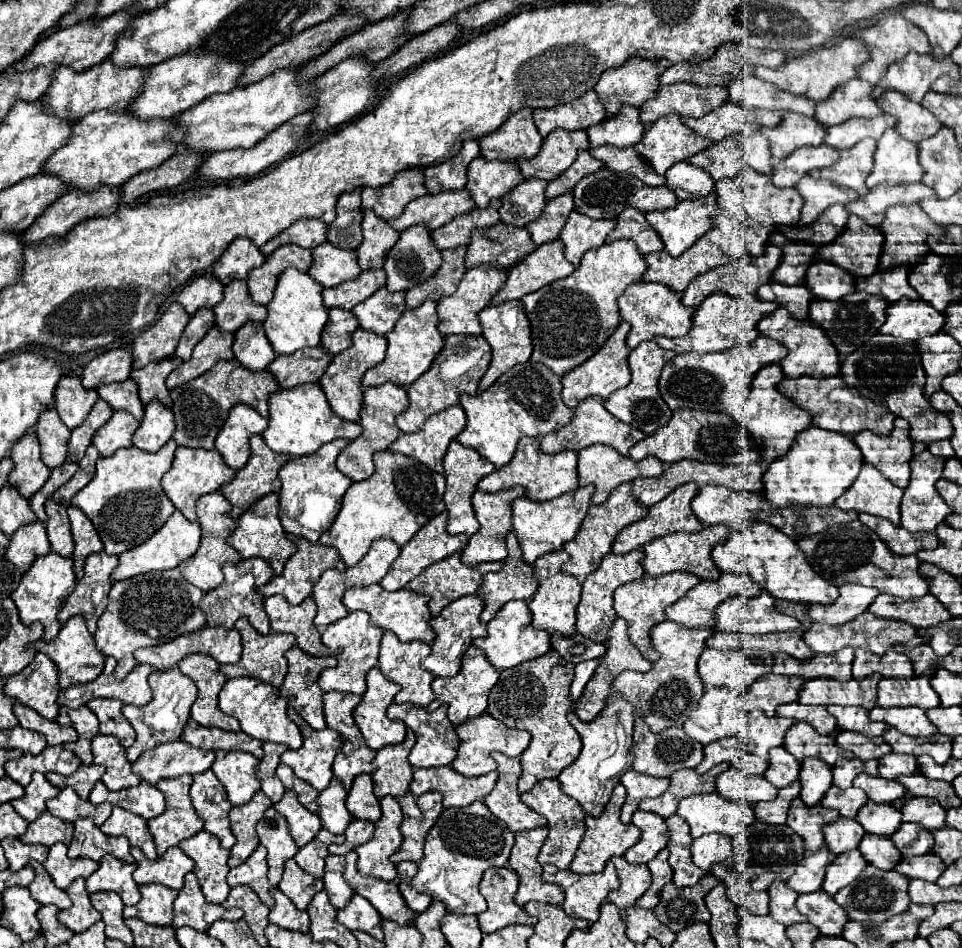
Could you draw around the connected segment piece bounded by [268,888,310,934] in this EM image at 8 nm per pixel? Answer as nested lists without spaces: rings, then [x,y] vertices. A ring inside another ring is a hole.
[[[272,888],[274,892],[274,900],[276,900],[276,906],[270,910],[270,922],[280,926],[280,928],[286,928],[286,930],[294,930],[294,932],[308,932],[310,928],[310,920],[308,920],[308,914],[298,910],[284,894],[280,894],[278,888]]]

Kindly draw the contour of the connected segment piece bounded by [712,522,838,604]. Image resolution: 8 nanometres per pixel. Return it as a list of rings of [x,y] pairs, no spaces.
[[[752,522],[744,530],[738,530],[718,542],[712,550],[712,560],[722,572],[750,576],[774,598],[812,604],[832,604],[838,598],[838,588],[820,578],[820,574],[808,566],[808,560],[804,558],[804,552],[798,548],[798,544],[768,522]]]

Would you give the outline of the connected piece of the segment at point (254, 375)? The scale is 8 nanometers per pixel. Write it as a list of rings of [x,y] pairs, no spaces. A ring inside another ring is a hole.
[[[220,360],[196,380],[190,380],[188,384],[170,390],[172,414],[176,422],[176,432],[172,434],[172,440],[178,446],[212,450],[218,430],[222,428],[232,406],[248,404],[256,412],[260,412],[264,418],[268,418],[268,396],[276,390],[280,390],[280,386],[276,384],[270,372],[266,370],[252,372],[252,370],[242,368],[236,360]]]

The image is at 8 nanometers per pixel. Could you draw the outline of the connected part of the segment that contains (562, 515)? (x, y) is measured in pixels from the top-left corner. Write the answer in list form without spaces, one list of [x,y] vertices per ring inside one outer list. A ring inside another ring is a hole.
[[[586,486],[586,488],[574,490],[572,494],[568,492],[568,494],[562,494],[554,500],[546,500],[546,502],[534,502],[528,496],[516,498],[512,502],[512,526],[514,526],[514,534],[520,542],[524,562],[532,564],[538,556],[552,552],[552,550],[560,550],[566,542],[576,538],[582,518],[588,514],[592,494],[594,494],[594,486]]]

